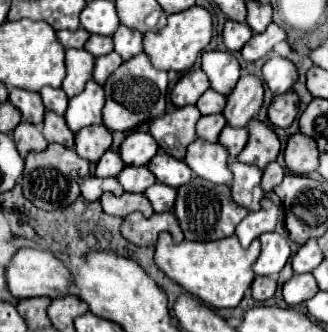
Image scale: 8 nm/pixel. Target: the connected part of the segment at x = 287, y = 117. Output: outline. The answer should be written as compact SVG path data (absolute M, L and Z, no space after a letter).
M294 90L274 96L268 108L268 120L272 126L288 128L296 116L298 116L298 94Z

